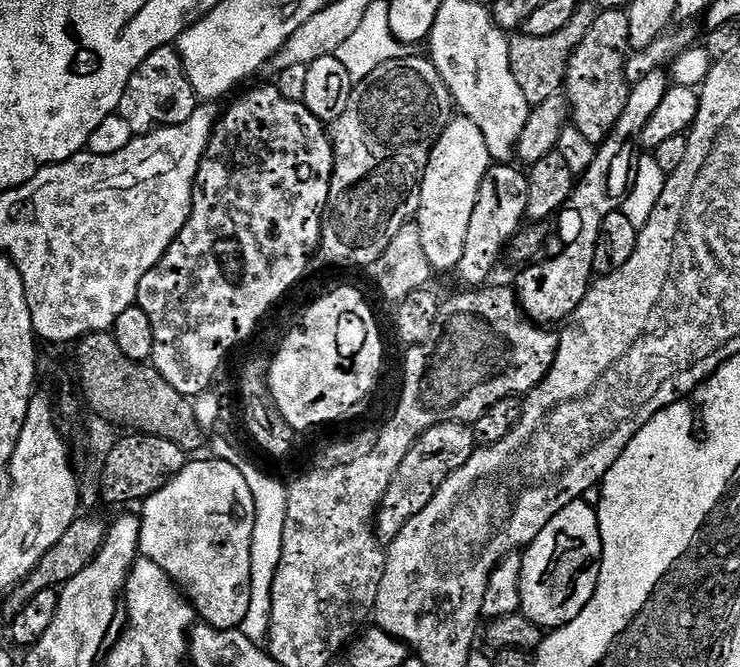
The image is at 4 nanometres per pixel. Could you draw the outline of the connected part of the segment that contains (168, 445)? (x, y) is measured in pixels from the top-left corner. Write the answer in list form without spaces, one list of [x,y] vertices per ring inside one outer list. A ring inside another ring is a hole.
[[[143,434],[124,435],[117,439],[115,446],[110,450],[102,475],[103,495],[108,495],[116,504],[124,504],[127,500],[147,500],[159,488],[174,479],[184,469],[184,465],[189,463],[189,453],[166,438]]]

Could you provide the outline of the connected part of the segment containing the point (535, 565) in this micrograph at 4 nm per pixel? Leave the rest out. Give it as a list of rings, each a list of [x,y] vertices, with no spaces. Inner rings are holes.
[[[580,498],[573,499],[564,509],[551,513],[552,521],[532,540],[532,545],[524,552],[524,561],[519,561],[520,569],[520,606],[525,616],[544,630],[555,630],[569,624],[592,602],[596,584],[600,581],[600,561],[604,554],[604,543],[600,537],[600,517],[597,509],[592,508]]]

